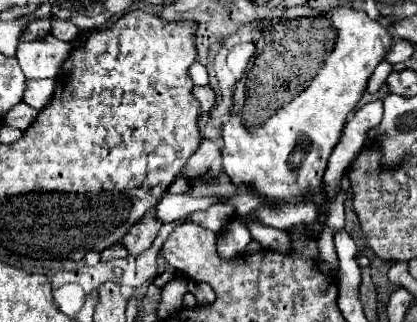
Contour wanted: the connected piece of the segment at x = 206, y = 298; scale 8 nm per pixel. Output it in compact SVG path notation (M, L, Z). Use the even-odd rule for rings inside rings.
M190 282L188 288L190 288L190 292L196 296L198 304L204 306L204 304L212 304L212 302L214 302L214 296L212 296L208 284L196 284L196 282Z

